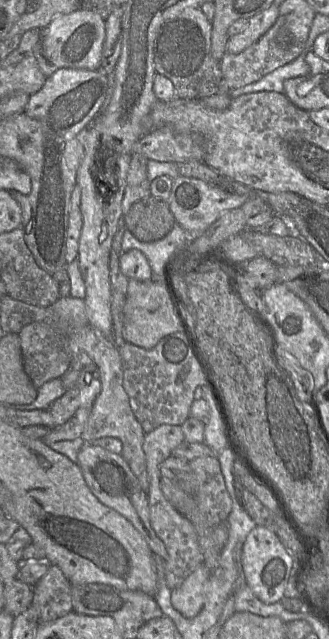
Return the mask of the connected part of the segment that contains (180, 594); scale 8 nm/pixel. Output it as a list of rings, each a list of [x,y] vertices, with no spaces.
[[[201,564],[179,587],[172,590],[172,605],[183,616],[193,618],[201,612],[204,606],[203,587],[210,575],[210,569]]]

